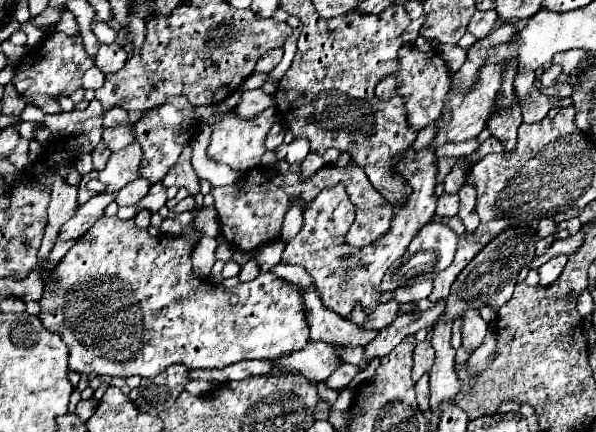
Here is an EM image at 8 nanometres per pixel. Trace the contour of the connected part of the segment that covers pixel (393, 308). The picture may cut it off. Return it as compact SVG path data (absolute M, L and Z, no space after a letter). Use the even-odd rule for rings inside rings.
M389 300L389 302L379 304L379 306L375 308L375 312L367 316L367 322L365 322L363 328L367 328L367 330L381 330L381 328L389 326L389 324L397 318L399 306L401 306L401 304L395 302L395 300Z

